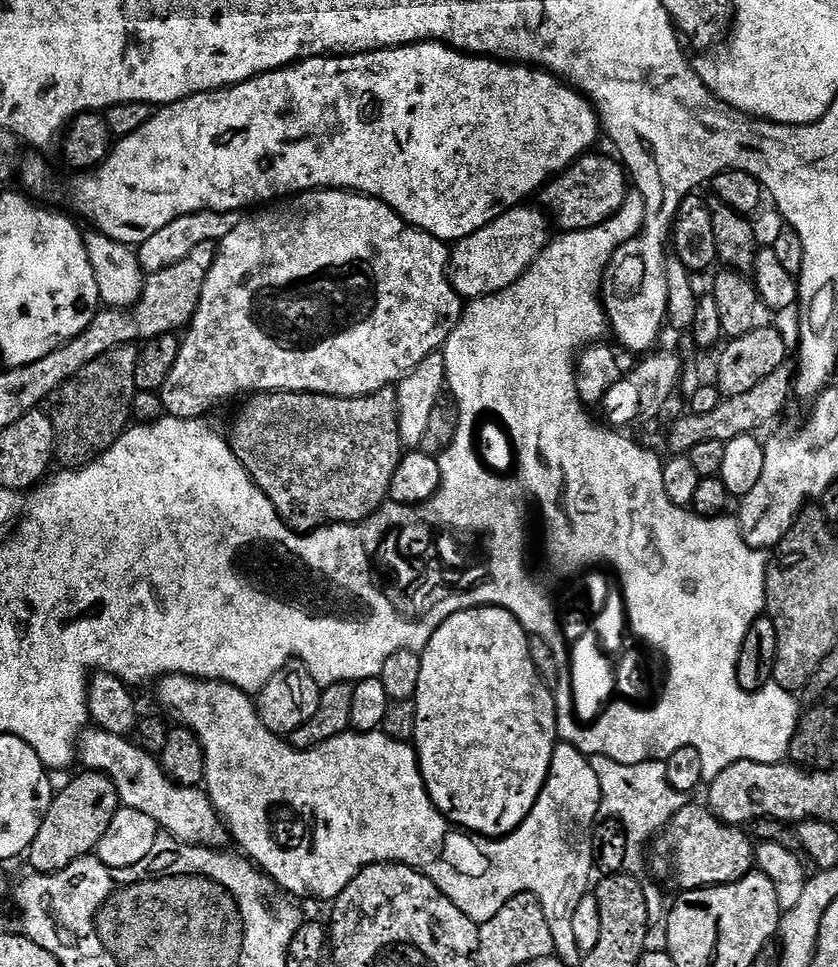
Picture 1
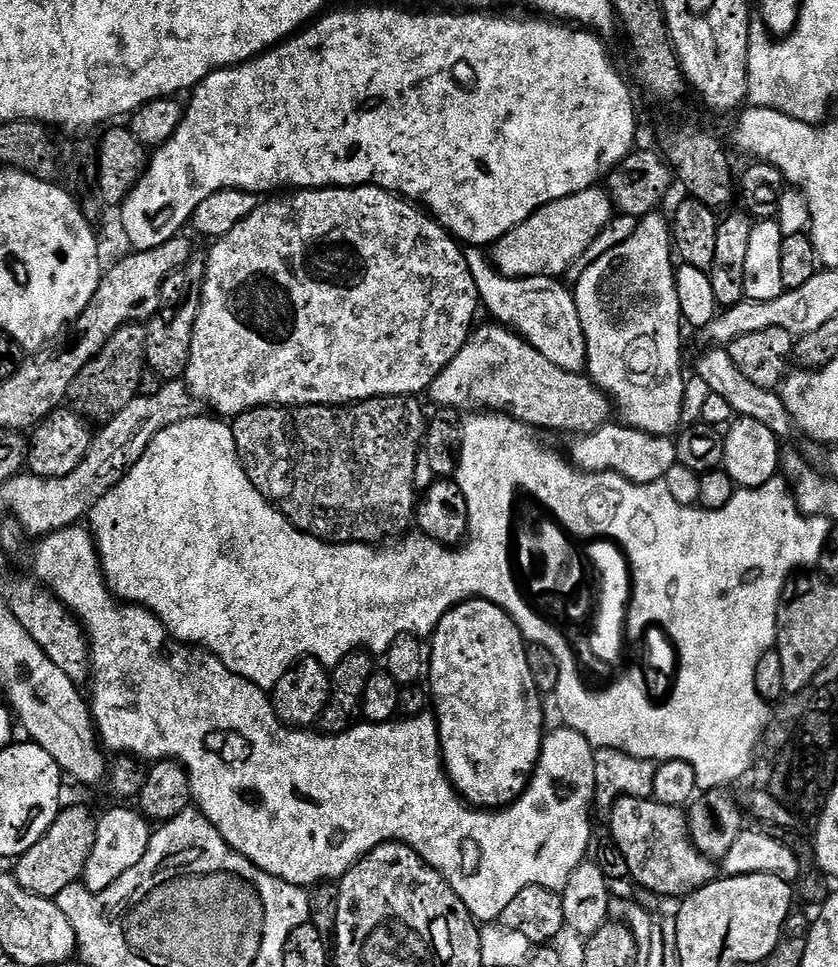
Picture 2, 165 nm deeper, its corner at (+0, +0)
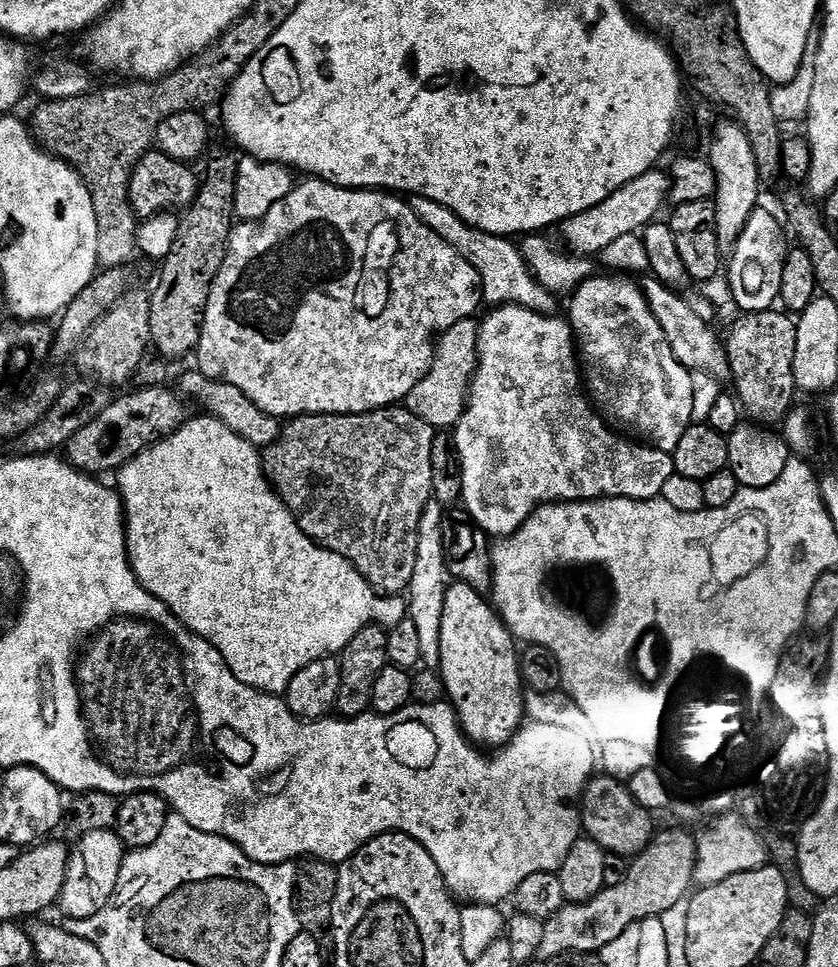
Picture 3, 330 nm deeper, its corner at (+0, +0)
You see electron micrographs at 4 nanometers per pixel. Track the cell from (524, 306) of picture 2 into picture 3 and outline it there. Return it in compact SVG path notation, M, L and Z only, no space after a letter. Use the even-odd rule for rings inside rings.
M412 196L410 203L414 214L423 224L430 226L430 230L434 230L434 234L438 234L438 238L450 242L450 246L454 246L454 250L458 250L458 254L462 254L462 258L466 258L466 262L470 262L470 266L474 266L474 270L478 270L480 290L485 305L517 304L545 314L557 311L557 297L545 290L532 277L532 271L526 266L519 247L509 237L495 236L489 232L472 228L465 220L458 218L458 214L454 214L454 210L425 196Z

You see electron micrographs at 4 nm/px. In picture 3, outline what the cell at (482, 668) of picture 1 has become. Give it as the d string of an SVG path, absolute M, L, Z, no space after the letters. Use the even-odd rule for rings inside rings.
M459 582L449 587L442 614L438 671L460 721L460 731L484 750L499 750L509 744L526 720L526 685L521 679L521 657L516 647L512 633L481 593Z

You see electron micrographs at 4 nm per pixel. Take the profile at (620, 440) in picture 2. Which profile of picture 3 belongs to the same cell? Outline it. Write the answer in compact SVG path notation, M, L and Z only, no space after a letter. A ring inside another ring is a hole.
M501 304L493 307L489 312L492 313L485 320L481 319L479 321L480 333L478 334L478 350L476 351L478 357L476 373L473 374L472 384L468 387L468 398L464 406L464 413L454 429L456 449L460 455L460 468L463 470L463 494L461 501L468 515L476 521L477 525L489 537L507 538L516 533L520 529L520 525L526 523L537 507L542 504L602 500L609 496L617 496L627 500L657 499L661 495L664 485L666 485L666 480L676 471L673 457L669 453L649 446L647 443L633 442L631 439L617 434L606 423L605 417L593 407L589 397L586 395L585 385L584 388L580 385L580 376L576 373L578 348L574 343L571 323L567 319L559 320L559 315L535 312L517 304Z

